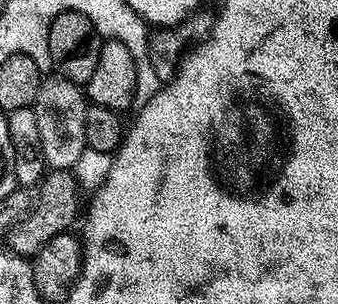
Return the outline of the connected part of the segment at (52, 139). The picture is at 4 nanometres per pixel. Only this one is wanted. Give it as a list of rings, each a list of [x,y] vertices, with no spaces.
[[[61,75],[53,76],[47,76],[42,82],[40,91],[36,91],[36,99],[32,106],[36,115],[36,127],[40,127],[42,153],[45,155],[47,166],[50,169],[73,170],[80,155],[87,149],[84,119],[88,98],[83,86]]]

